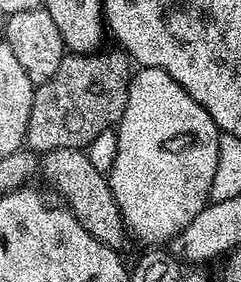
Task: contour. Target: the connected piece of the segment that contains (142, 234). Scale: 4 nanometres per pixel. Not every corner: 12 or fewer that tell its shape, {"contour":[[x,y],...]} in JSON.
{"contour":[[140,67],[106,174],[124,226],[167,244],[210,202],[222,132]]}

